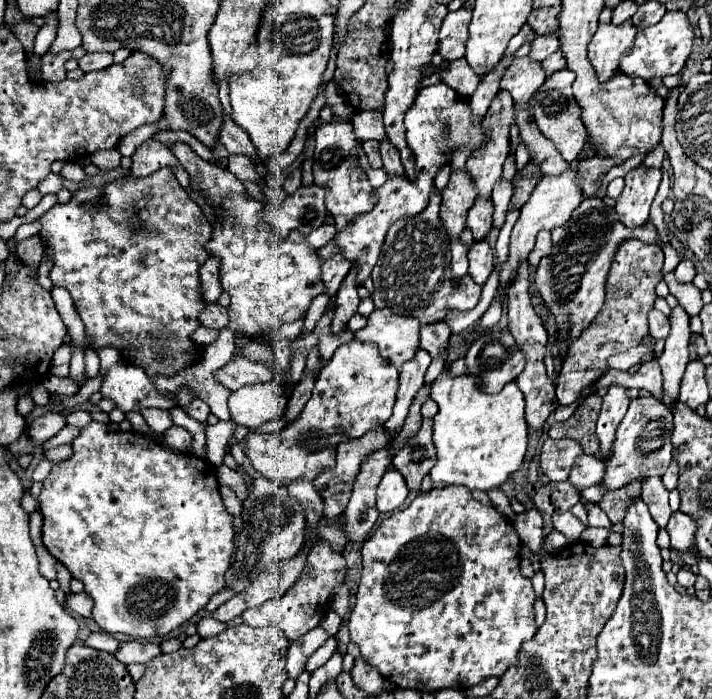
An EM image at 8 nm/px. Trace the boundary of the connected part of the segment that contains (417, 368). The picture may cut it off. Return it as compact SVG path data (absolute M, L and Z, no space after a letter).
M418 348L416 354L414 354L414 358L402 364L402 368L400 368L398 398L396 398L396 406L394 406L392 416L386 420L386 428L398 432L404 426L410 402L416 396L418 388L424 384L424 372L426 372L426 368L428 368L430 362L432 362L432 356L426 350Z

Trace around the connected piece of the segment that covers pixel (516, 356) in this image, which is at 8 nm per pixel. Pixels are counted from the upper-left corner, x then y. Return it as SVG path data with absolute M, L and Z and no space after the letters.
M508 330L492 332L492 334L480 334L480 338L476 338L472 342L472 346L468 348L464 362L466 362L468 374L478 380L478 388L482 392L488 392L488 394L498 394L504 384L516 380L516 376L522 372L522 368L526 364L518 344L514 342L514 338Z

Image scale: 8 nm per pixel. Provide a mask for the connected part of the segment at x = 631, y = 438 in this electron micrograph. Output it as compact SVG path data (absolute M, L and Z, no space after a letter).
M654 396L630 400L628 412L616 432L612 460L608 460L606 464L606 476L602 484L608 486L608 490L616 490L636 478L664 476L664 472L672 462L672 444L670 444L672 428L674 428L672 412L666 408L664 402L656 400Z

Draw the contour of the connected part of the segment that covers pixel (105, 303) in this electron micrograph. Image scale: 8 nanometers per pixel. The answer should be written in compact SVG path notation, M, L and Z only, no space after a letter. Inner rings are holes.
M160 168L154 174L142 176L142 178L124 176L124 178L116 178L112 182L108 182L108 184L102 184L102 186L90 186L90 188L76 190L72 194L70 202L56 204L44 216L40 216L40 226L42 228L38 232L38 238L44 244L46 256L54 262L52 270L50 270L50 280L54 282L54 286L66 288L70 292L70 296L74 298L76 310L78 310L78 314L80 314L80 318L82 318L82 322L86 326L86 332L88 332L88 338L94 344L94 350L102 350L106 346L116 346L116 350L122 354L122 358L128 364L144 368L150 378L156 378L156 376L168 376L170 378L170 376L178 374L180 370L184 370L184 368L192 366L194 362L198 362L200 346L190 336L192 336L192 332L196 328L202 326L198 316L204 310L206 302L202 298L202 286L200 286L200 272L198 270L210 258L210 252L204 246L212 240L212 228L210 228L210 223L206 220L206 216L202 214L200 206L196 202L192 202L192 198L186 194L186 190L178 184L172 168ZM144 198L146 198L146 206L136 212L136 202L140 202Z

